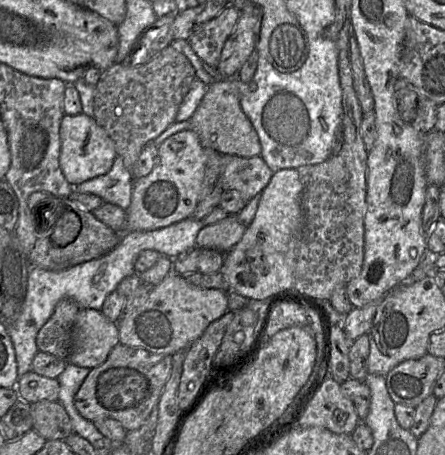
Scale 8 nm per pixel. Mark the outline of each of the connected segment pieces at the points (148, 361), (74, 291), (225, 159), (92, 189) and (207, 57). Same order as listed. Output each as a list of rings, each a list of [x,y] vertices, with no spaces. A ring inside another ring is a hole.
[[[119,343],[102,365],[90,370],[75,395],[75,408],[86,420],[108,417],[118,421],[126,431],[137,430],[157,407],[171,369],[172,355],[151,353]]]
[[[190,217],[164,228],[130,232],[123,235],[118,245],[107,254],[65,270],[51,271],[31,267],[21,312],[15,320],[4,321],[15,350],[18,379],[32,371],[32,362],[38,352],[37,334],[51,317],[56,304],[61,299],[71,298],[81,309],[101,311],[106,297],[117,289],[121,280],[136,274],[134,265],[139,254],[144,250],[155,250],[162,254],[153,267],[139,274],[143,283],[149,286],[158,285],[172,269],[172,260],[196,247],[197,234],[203,227],[203,221]]]
[[[221,155],[221,184],[224,190],[238,191],[246,201],[261,193],[274,174],[260,156]]]
[[[117,156],[110,170],[74,187],[78,193],[99,196],[104,202],[127,210],[131,204],[133,178],[123,159]]]
[[[227,6],[217,17],[208,22],[189,39],[195,54],[208,66],[216,69],[224,44],[234,31],[240,11]]]

